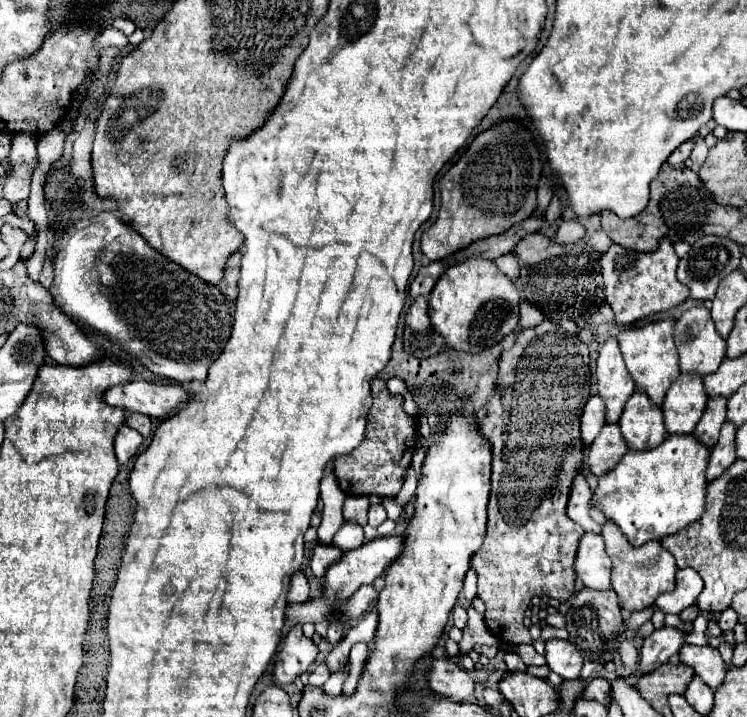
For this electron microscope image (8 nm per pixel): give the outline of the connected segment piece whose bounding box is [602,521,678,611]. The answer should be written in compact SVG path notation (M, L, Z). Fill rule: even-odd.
M606 521L602 525L602 537L606 541L606 551L612 559L612 589L618 593L620 605L624 609L640 611L648 605L654 605L660 593L674 589L674 575L678 567L674 557L668 553L666 547L662 547L660 541L650 541L634 547L614 521Z

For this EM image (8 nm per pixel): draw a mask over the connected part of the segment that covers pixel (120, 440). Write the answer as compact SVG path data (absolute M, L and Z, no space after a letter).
M122 425L116 439L114 439L114 449L116 449L118 463L120 465L128 463L138 453L142 443L144 443L144 437L136 429L132 429L128 425Z

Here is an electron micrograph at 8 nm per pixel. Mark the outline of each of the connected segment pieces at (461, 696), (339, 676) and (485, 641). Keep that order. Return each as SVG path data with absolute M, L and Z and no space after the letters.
M434 661L428 685L442 697L454 701L470 701L474 695L474 681L454 661Z
M346 663L344 669L340 669L340 671L336 671L334 675L330 675L330 679L322 685L322 689L324 689L326 693L330 693L330 695L340 695L340 693L342 693L342 685L344 685L344 681L348 679L348 673L350 673L350 665Z
M468 607L468 625L464 627L460 649L468 653L474 649L474 645L500 645L500 641L490 633L490 629L484 623L484 617L478 615L474 607Z

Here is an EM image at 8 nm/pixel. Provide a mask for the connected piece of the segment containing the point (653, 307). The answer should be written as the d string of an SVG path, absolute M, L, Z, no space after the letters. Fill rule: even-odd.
M662 241L652 253L638 253L616 243L610 245L610 249L600 257L600 273L604 279L606 303L612 307L616 323L630 325L650 313L666 311L688 299L686 287L676 279L676 267L678 255L674 253L670 241Z

